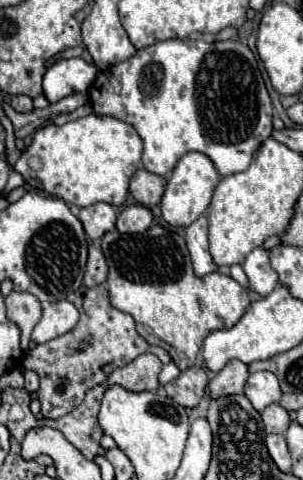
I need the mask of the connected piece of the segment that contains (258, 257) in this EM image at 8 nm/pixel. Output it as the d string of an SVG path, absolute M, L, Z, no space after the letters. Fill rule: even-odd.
M261 247L251 251L243 261L243 271L249 279L249 291L269 295L277 285L277 273L269 265L269 253Z

